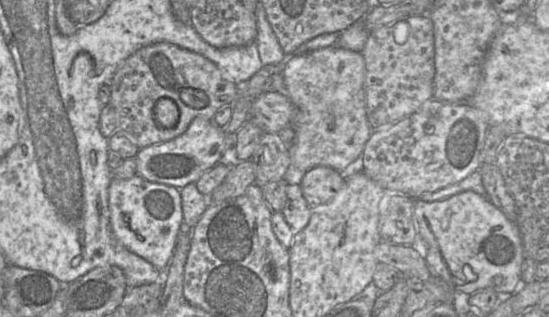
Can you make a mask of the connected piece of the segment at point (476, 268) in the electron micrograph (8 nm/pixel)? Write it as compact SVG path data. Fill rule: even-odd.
M462 191L432 202L415 198L413 212L417 234L426 246L424 259L429 265L429 271L438 274L454 290L470 295L477 290L490 288L498 293L500 300L501 295L510 295L519 288L525 250L517 222L508 220L487 196L473 191Z

